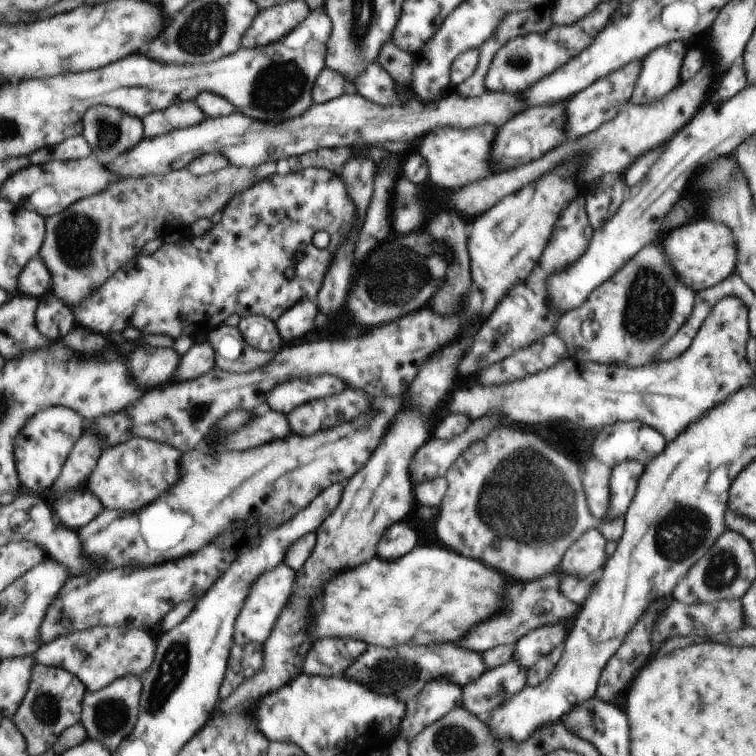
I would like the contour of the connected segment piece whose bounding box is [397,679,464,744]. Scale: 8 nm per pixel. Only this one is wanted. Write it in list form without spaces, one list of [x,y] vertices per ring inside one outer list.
[[[445,679],[430,681],[415,700],[407,703],[406,716],[397,732],[409,744],[424,728],[462,706],[463,688]]]

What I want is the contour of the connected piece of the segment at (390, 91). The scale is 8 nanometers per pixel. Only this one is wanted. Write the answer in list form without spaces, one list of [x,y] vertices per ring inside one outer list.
[[[370,62],[358,76],[355,77],[351,88],[358,92],[370,103],[381,106],[396,105],[400,98],[395,92],[396,82],[391,79],[390,74],[379,66],[378,62]]]

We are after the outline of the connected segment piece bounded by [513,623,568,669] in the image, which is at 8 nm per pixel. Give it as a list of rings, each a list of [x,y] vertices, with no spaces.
[[[562,623],[537,627],[529,635],[522,636],[522,639],[518,640],[513,660],[530,669],[542,656],[549,655],[554,648],[563,645],[566,638],[568,638],[566,626]]]

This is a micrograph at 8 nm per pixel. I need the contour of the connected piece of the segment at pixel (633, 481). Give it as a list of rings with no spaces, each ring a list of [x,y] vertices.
[[[638,460],[618,464],[612,470],[610,491],[610,512],[605,521],[622,517],[633,503],[641,477],[645,474],[645,466]]]

